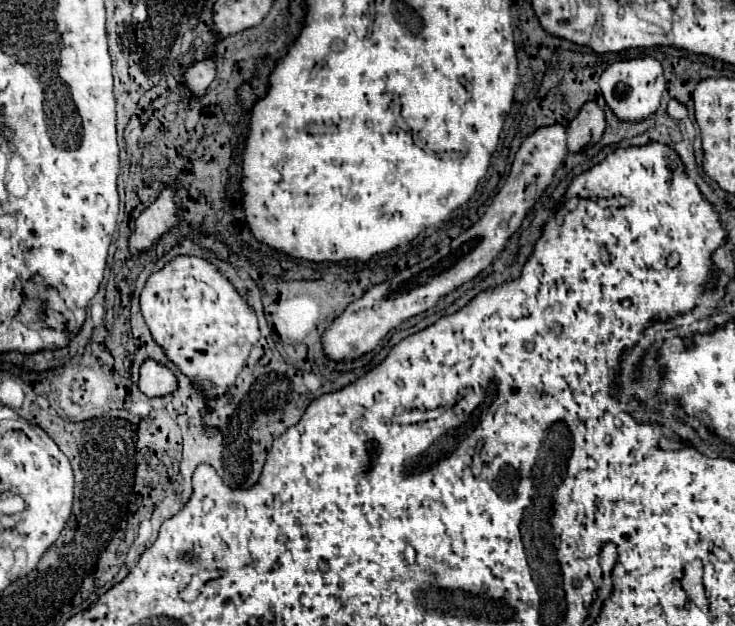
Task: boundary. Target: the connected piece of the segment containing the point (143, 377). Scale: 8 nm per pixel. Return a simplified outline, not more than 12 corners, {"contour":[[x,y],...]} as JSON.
{"contour":[[144,361],[140,391],[164,397],[176,389],[172,371]]}

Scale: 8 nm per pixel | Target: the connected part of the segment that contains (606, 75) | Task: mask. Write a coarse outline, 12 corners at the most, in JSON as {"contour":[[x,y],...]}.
{"contour":[[654,57],[618,61],[600,91],[626,123],[654,115],[666,89]]}

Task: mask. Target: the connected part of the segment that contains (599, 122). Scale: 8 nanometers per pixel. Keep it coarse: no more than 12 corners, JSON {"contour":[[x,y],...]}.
{"contour":[[588,101],[568,125],[568,151],[596,145],[606,121]]}

